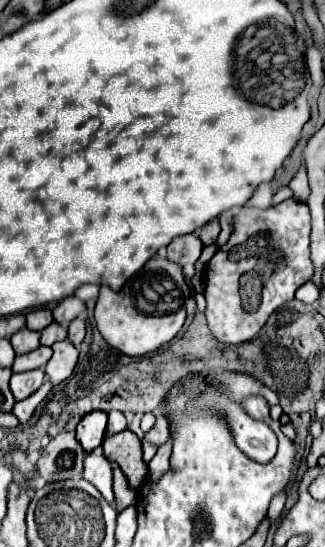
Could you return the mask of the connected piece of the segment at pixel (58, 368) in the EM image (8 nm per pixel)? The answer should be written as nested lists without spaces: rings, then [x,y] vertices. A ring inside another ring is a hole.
[[[70,340],[56,342],[52,350],[54,350],[54,356],[46,366],[46,376],[52,384],[60,384],[74,372],[74,366],[78,362],[78,350],[72,346]]]

